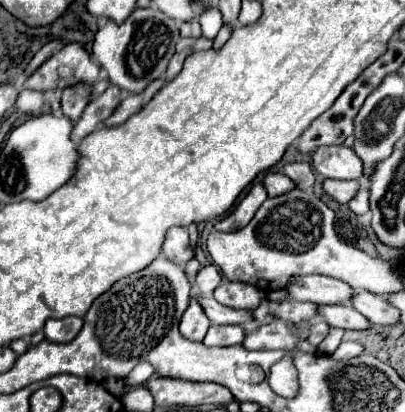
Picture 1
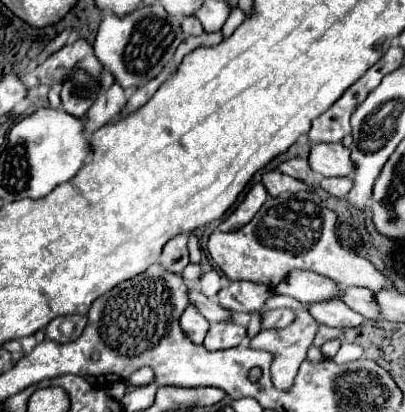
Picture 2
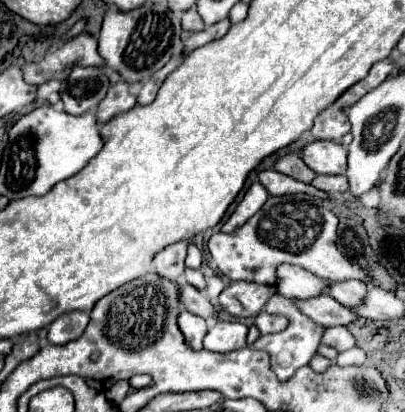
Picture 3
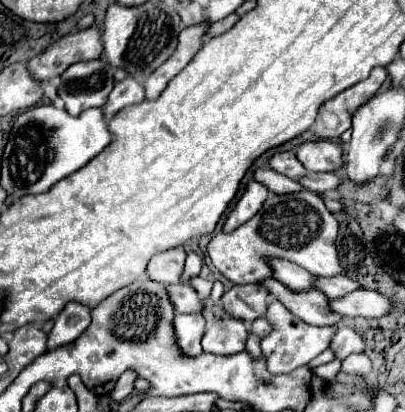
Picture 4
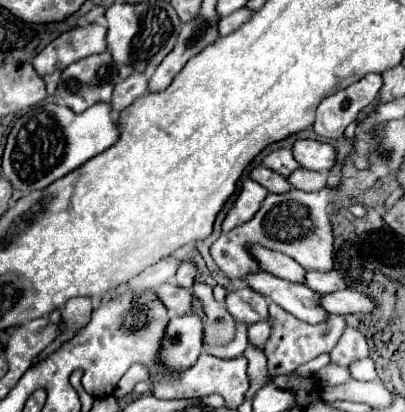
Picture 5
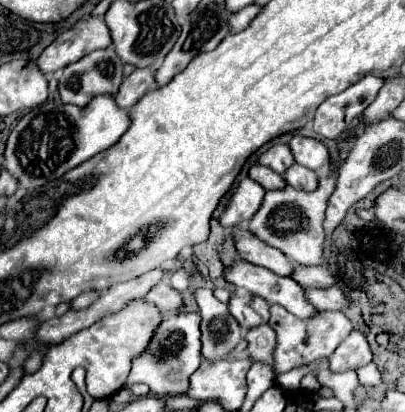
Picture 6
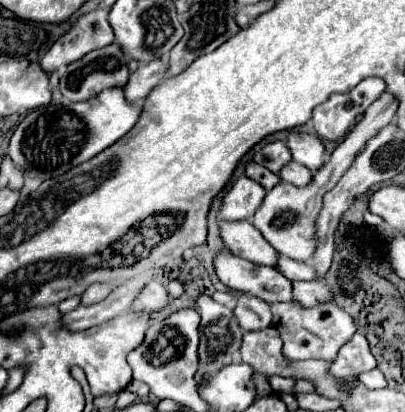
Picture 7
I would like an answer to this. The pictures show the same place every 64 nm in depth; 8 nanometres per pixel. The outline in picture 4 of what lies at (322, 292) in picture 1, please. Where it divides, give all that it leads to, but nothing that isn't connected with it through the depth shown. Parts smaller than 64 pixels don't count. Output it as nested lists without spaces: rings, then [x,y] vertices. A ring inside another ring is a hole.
[[[270,258],[268,260],[270,268],[272,268],[272,276],[276,280],[280,280],[282,284],[288,284],[288,288],[292,290],[304,290],[304,288],[312,288],[312,280],[314,276],[310,272],[306,272],[304,268],[300,268],[298,264],[284,260],[284,258]]]

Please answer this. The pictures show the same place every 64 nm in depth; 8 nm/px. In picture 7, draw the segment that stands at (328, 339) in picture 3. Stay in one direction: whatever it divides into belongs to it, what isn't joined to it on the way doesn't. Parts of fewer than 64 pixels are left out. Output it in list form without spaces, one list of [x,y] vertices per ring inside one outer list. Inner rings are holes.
[[[362,334],[352,336],[344,348],[340,348],[340,356],[332,362],[332,374],[336,378],[358,378],[362,372],[376,368],[376,358],[368,348],[368,340]]]

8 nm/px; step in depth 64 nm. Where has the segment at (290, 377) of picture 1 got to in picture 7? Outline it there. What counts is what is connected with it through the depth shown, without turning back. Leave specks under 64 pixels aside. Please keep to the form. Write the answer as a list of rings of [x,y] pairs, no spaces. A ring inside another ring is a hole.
[[[280,302],[270,304],[272,306],[272,326],[280,332],[280,338],[284,342],[284,354],[290,360],[298,358],[318,358],[318,360],[336,360],[338,350],[356,334],[356,324],[350,314],[346,314],[336,302],[324,302],[316,304],[312,308],[304,308],[300,304]]]

